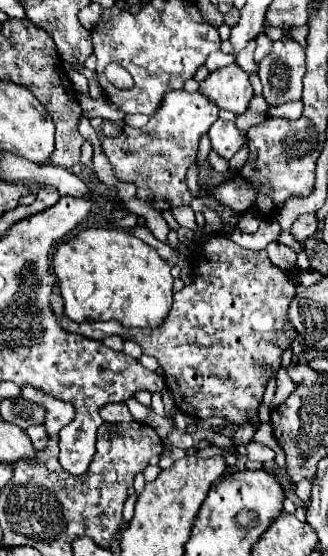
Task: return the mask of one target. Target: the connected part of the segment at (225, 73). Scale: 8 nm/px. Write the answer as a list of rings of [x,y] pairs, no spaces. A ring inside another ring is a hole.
[[[233,63],[213,71],[205,81],[201,81],[199,93],[211,99],[219,109],[245,113],[253,97],[253,87],[249,83],[249,75]]]

